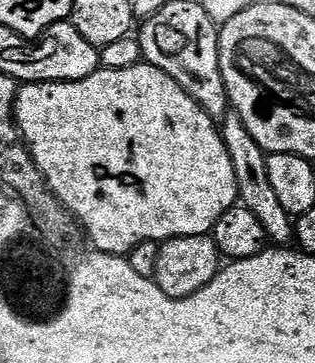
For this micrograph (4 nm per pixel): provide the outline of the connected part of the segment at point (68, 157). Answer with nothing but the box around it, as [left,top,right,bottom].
[17,61,240,256]

